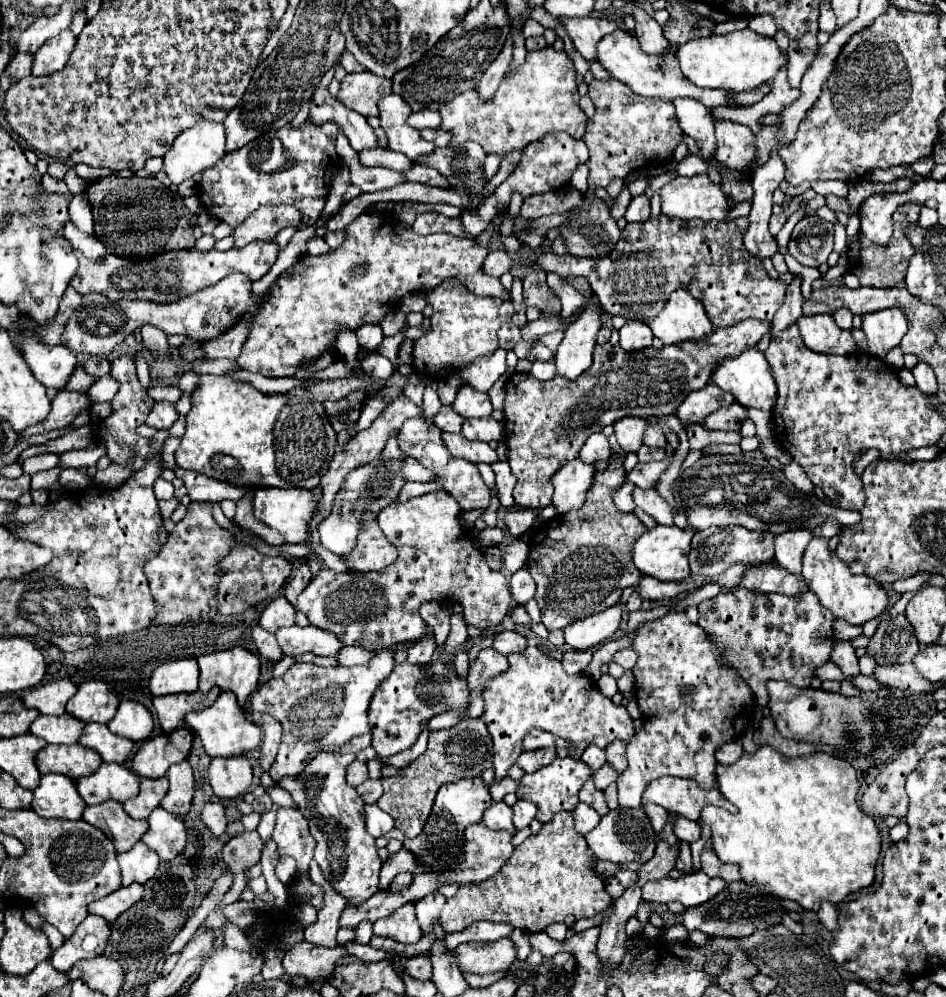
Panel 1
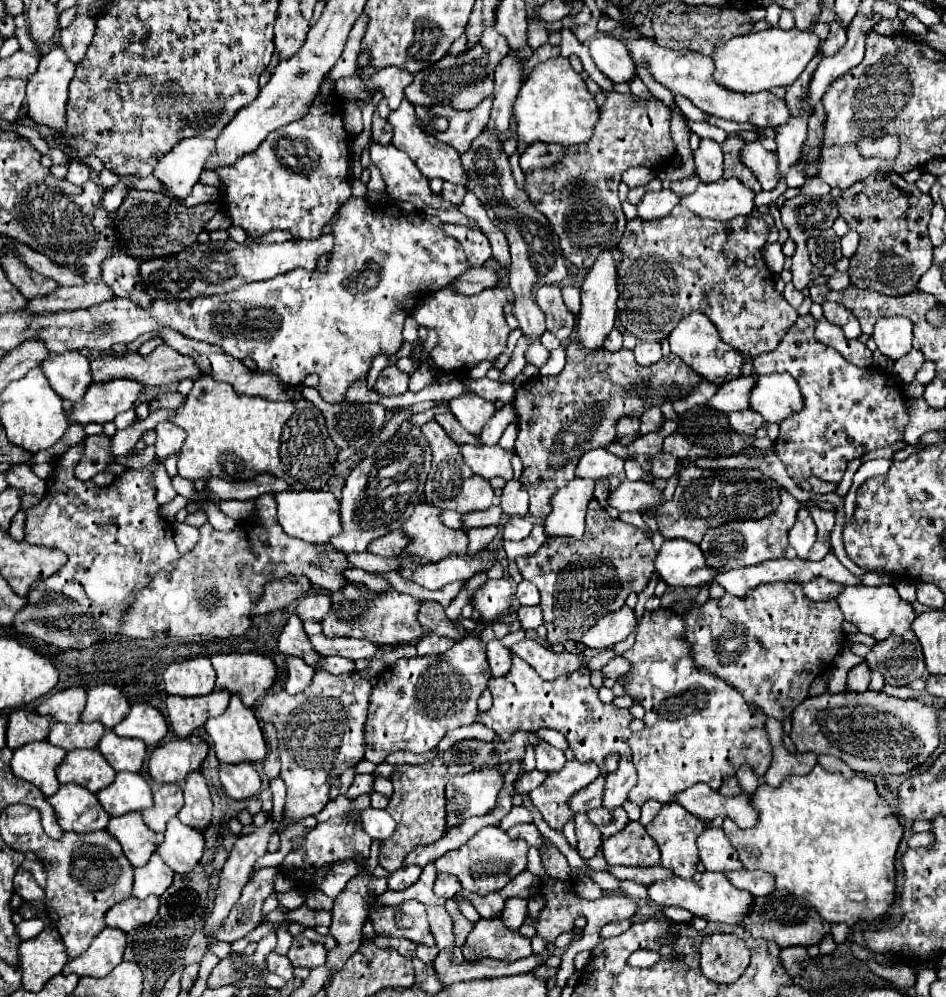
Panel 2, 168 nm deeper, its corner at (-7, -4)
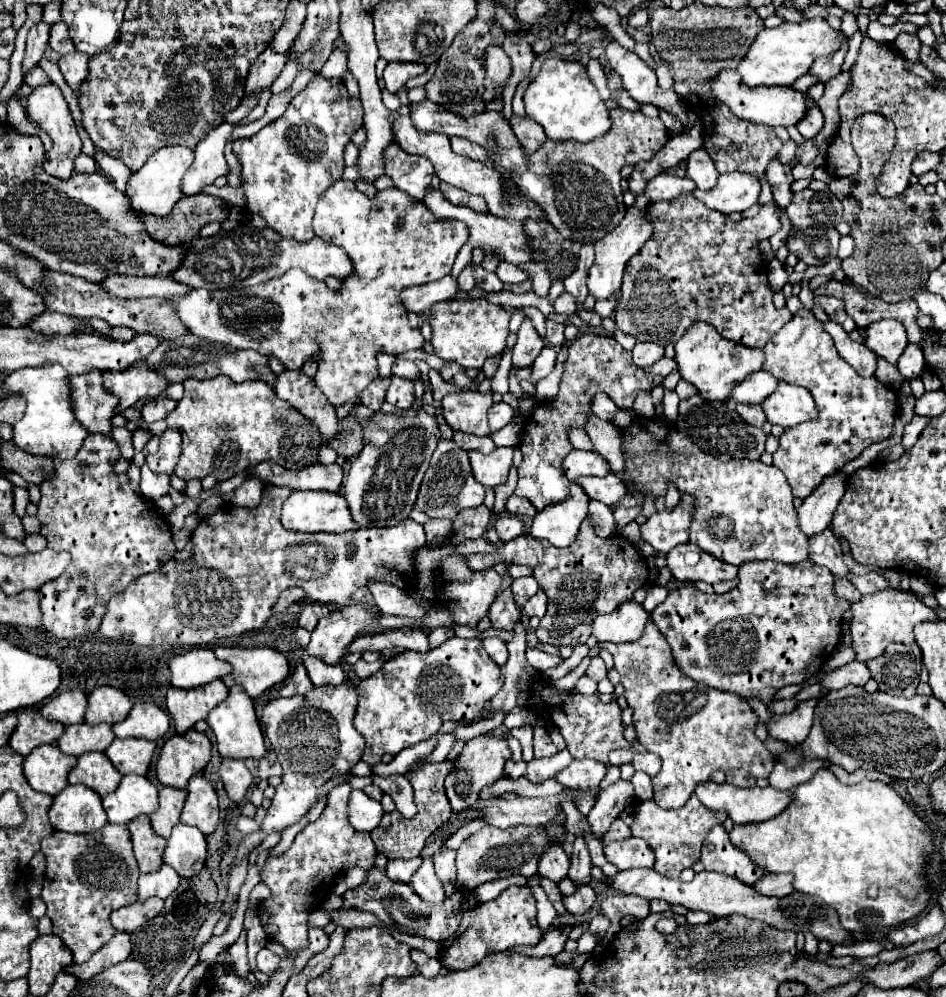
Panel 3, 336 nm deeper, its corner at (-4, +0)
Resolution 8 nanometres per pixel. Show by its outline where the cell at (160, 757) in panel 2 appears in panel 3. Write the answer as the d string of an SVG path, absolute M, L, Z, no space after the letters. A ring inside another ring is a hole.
M194 728L186 734L172 736L160 750L156 778L164 786L186 788L188 780L210 762L210 750L212 744L208 736L196 732Z

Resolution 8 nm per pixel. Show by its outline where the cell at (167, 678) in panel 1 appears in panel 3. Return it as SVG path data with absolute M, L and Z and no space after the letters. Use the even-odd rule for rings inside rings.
M196 648L186 654L178 654L168 662L172 672L170 684L174 688L192 690L210 684L216 678L224 678L232 668L228 662L222 662L208 648Z

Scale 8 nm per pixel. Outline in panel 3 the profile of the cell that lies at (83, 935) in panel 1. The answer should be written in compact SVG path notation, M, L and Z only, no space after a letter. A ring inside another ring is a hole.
M116 932L88 962L70 964L66 972L74 974L78 980L90 980L98 972L126 960L130 956L130 936L126 932Z

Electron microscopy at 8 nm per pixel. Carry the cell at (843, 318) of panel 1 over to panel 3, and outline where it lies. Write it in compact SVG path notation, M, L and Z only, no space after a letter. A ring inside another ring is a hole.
M814 296L814 304L820 306L830 316L830 320L838 322L846 332L856 330L854 320L844 312L844 302L842 300L838 300L834 296Z

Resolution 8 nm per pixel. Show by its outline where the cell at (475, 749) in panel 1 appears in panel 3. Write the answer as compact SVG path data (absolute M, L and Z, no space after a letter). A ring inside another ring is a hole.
M444 760L444 762L434 762L434 764L418 764L412 772L406 774L406 778L410 780L412 788L414 788L414 802L418 806L418 814L414 818L404 818L400 812L388 812L384 814L380 826L376 830L370 832L374 844L376 844L376 850L380 854L384 854L388 860L410 860L414 856L420 856L422 848L424 848L424 842L426 838L438 830L440 826L444 826L450 816L452 816L452 810L450 810L450 802L446 798L446 792L444 792L444 780L448 776L448 772L454 768L454 760Z

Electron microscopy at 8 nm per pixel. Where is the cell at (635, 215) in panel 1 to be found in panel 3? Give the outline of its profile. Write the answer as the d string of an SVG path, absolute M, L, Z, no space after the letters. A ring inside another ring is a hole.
M658 174L652 178L646 186L646 196L650 202L660 202L660 200L672 200L680 194L694 192L696 184L690 178L678 178L678 176L668 176L668 174Z

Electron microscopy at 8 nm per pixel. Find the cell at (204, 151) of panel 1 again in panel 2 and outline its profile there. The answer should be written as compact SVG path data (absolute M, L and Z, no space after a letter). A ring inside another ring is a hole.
M185 138L177 142L153 168L153 176L163 184L173 198L187 198L191 188L199 182L203 162L215 152L215 140Z

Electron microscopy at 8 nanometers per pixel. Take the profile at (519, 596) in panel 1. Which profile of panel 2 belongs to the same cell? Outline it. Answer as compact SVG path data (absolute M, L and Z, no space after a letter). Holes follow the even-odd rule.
M523 580L519 586L517 586L517 592L515 592L517 600L521 606L535 606L539 604L539 590L533 582L527 582Z

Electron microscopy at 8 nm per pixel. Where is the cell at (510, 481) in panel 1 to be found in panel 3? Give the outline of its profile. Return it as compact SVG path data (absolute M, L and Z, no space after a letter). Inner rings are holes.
M512 494L508 498L506 510L510 514L524 514L524 516L534 516L536 514L536 508L528 502L528 498L522 498L522 496L516 496L516 494Z

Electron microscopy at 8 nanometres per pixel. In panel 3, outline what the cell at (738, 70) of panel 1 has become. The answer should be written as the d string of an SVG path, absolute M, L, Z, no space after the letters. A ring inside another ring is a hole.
M824 18L804 20L800 24L782 22L778 28L764 28L756 36L748 54L740 60L738 74L748 86L790 86L796 78L810 70L814 58L836 52L840 48L840 40L838 30L830 28Z

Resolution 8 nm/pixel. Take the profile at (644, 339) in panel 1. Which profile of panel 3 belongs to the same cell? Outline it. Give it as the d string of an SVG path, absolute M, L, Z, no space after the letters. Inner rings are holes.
M636 342L632 354L634 354L634 364L636 366L648 368L664 356L664 348L658 346L656 342Z

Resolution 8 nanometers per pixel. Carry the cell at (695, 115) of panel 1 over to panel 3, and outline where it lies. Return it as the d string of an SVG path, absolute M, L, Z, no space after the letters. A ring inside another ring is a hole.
M698 148L688 156L688 178L692 178L696 182L696 186L700 190L712 190L718 182L718 170L712 162L712 158L708 158L708 150Z

